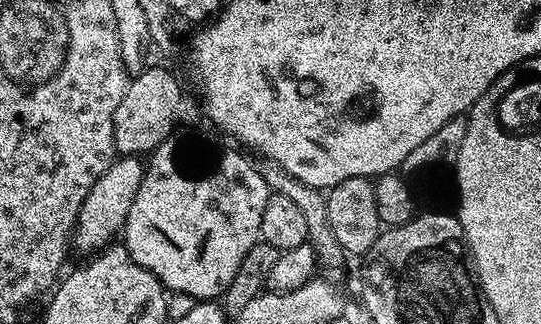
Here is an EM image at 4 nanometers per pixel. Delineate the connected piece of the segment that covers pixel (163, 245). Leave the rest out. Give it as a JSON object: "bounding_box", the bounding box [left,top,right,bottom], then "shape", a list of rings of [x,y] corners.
{"bounding_box":[124,137,272,300],"shape":[[[178,137],[164,140],[149,155],[140,192],[136,192],[132,208],[128,208],[124,245],[132,260],[140,268],[148,268],[167,291],[187,294],[195,300],[218,300],[232,284],[232,276],[236,276],[240,260],[248,256],[248,248],[260,240],[260,220],[264,220],[264,204],[268,204],[272,191],[257,165],[250,163],[241,149],[229,150],[226,146],[209,146],[194,138]]]}

